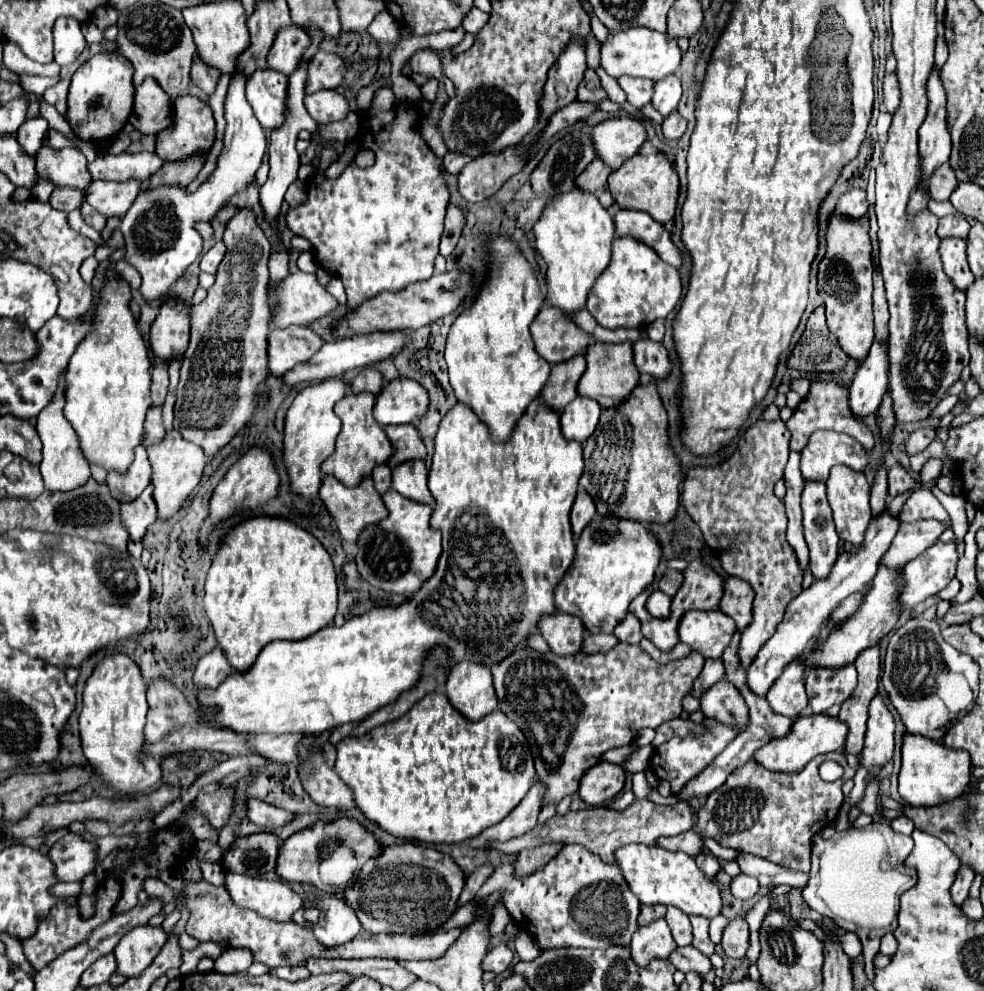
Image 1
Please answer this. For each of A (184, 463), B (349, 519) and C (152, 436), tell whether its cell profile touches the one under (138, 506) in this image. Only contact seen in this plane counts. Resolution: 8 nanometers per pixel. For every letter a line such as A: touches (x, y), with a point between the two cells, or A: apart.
A: touches (154, 502)
B: apart
C: apart

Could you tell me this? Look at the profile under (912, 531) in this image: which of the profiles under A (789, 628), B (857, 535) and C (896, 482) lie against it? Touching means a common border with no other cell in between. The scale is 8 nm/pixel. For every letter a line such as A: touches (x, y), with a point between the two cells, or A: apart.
A: touches (891, 543)
B: apart
C: apart

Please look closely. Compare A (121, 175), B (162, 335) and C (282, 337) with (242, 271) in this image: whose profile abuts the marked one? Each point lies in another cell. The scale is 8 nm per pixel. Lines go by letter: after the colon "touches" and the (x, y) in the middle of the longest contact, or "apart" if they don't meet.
A: apart
B: touches (189, 323)
C: touches (266, 350)

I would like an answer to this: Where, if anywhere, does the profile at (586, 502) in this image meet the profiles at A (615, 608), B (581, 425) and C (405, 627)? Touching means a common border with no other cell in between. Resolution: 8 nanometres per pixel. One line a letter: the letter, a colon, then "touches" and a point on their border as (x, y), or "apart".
A: touches (583, 528)
B: apart
C: touches (569, 514)

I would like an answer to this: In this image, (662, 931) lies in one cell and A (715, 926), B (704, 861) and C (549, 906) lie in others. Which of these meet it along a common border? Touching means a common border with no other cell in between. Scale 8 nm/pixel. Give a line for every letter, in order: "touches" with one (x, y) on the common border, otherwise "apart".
A: apart
B: apart
C: touches (632, 936)

